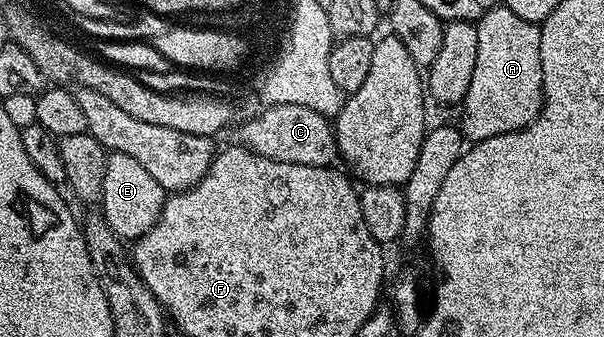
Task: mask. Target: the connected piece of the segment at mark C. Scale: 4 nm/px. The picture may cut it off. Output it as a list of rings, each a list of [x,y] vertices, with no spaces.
[[[269,105],[264,109],[266,111],[259,112],[238,129],[236,142],[240,146],[249,148],[256,155],[295,165],[328,167],[334,162],[332,159],[338,158],[333,123],[326,116],[303,105]]]

